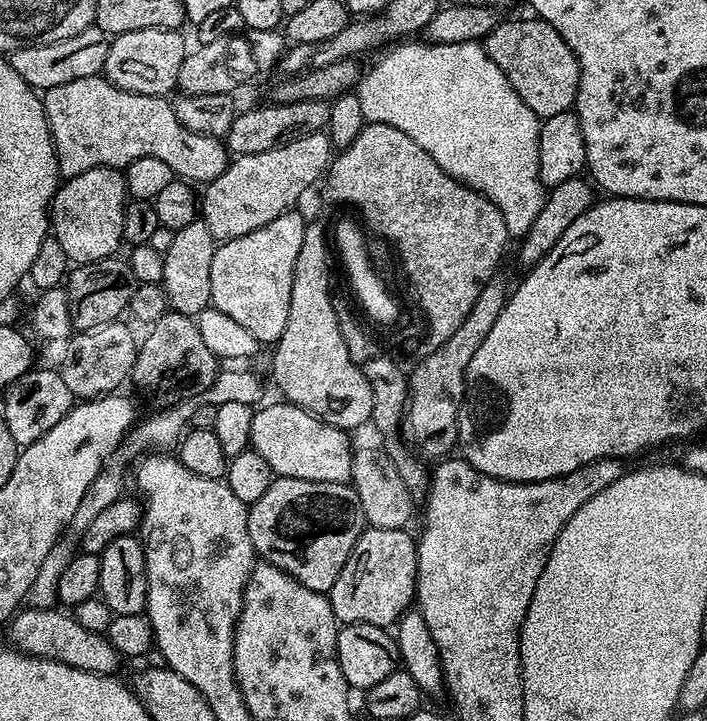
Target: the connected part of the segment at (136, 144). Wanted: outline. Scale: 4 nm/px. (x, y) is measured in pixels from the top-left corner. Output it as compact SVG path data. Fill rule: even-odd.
M103 75L78 78L74 82L54 86L43 93L42 99L48 119L48 132L56 146L56 161L61 177L78 176L83 171L94 170L95 167L123 170L138 158L158 158L161 162L166 162L166 166L170 166L173 177L204 186L209 180L218 178L218 174L222 174L222 170L226 170L230 163L230 153L225 141L206 134L194 134L194 130L186 130L186 126L178 122L178 114L174 114L171 99L127 92L114 86Z

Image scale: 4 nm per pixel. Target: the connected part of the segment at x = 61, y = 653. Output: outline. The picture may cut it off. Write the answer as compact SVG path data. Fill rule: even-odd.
M28 606L17 611L7 625L6 632L11 647L28 656L37 656L43 660L62 662L66 666L74 666L78 670L86 670L95 676L111 676L119 673L122 657L118 650L108 641L107 635L85 630L78 626L75 615L56 612L55 607L37 608Z

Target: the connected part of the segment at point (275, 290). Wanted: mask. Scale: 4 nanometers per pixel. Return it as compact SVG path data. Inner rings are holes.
M296 210L283 212L274 218L274 222L266 222L266 226L250 234L242 234L242 238L223 241L216 249L214 262L210 262L211 307L234 318L238 325L244 326L264 346L279 340L282 330L286 330L290 314L290 290L294 282L294 262L298 262L298 250L302 250L302 234L306 223L305 217L300 217L298 213Z

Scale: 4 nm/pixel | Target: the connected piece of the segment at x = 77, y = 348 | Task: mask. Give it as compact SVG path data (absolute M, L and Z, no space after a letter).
M122 320L106 325L81 330L75 333L65 345L66 350L58 371L63 382L69 387L73 399L79 401L95 400L115 393L135 371L137 337L134 338L129 326Z

